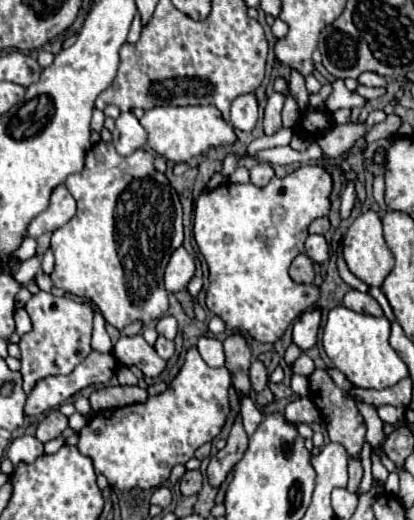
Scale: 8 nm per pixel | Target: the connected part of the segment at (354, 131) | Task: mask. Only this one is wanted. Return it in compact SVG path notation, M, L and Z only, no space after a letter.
M335 124L331 126L327 132L319 134L319 146L327 156L341 156L343 152L347 152L357 138L361 138L365 132L369 130L367 124Z

